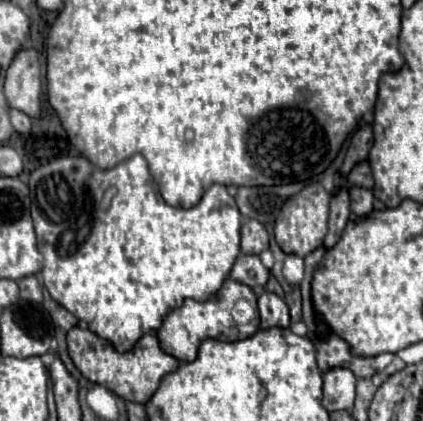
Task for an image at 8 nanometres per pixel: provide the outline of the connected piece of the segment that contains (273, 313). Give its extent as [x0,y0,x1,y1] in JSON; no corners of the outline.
[259,293,291,327]

